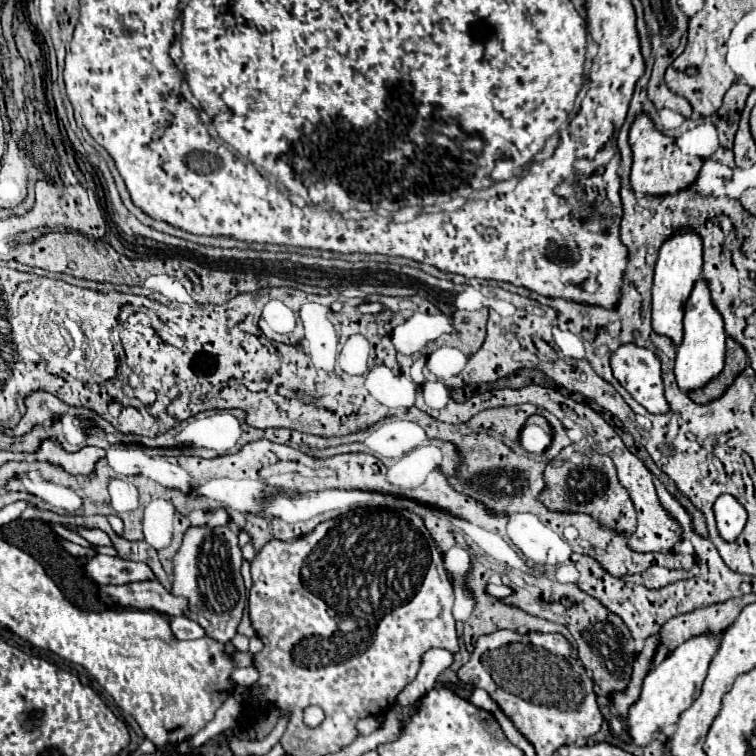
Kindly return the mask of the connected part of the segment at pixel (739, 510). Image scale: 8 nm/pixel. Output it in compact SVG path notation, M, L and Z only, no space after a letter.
M722 494L714 502L714 518L722 540L734 542L746 524L746 510L740 506L740 502L734 496Z

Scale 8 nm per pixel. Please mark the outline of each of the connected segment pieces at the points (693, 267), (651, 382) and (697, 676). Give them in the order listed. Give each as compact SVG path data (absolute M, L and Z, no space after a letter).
M692 230L676 232L660 248L656 274L654 274L654 286L652 286L652 330L660 336L670 338L674 346L682 342L684 306L694 290L694 284L700 278L702 278L702 240Z
M622 344L610 354L610 366L614 378L648 412L668 412L664 384L660 376L660 360L650 350L636 344Z
M708 634L694 636L694 638L686 640L684 644L680 644L670 656L666 656L666 660L662 660L656 666L656 670L652 670L644 678L640 698L630 706L628 716L624 718L632 744L646 746L652 740L654 732L662 730L664 726L676 724L680 712L684 712L692 706L692 702L698 698L698 694L702 690L702 682L706 678L710 658L718 650L718 642L720 642L720 634L718 636L708 636Z

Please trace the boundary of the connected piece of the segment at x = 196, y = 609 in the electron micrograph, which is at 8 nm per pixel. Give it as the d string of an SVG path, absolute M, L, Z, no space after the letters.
M204 526L188 528L182 546L174 556L172 594L184 596L188 600L184 616L198 622L208 638L214 638L222 644L234 638L246 606L246 590L240 576L240 564L242 552L238 546L238 536L228 526L214 530Z

